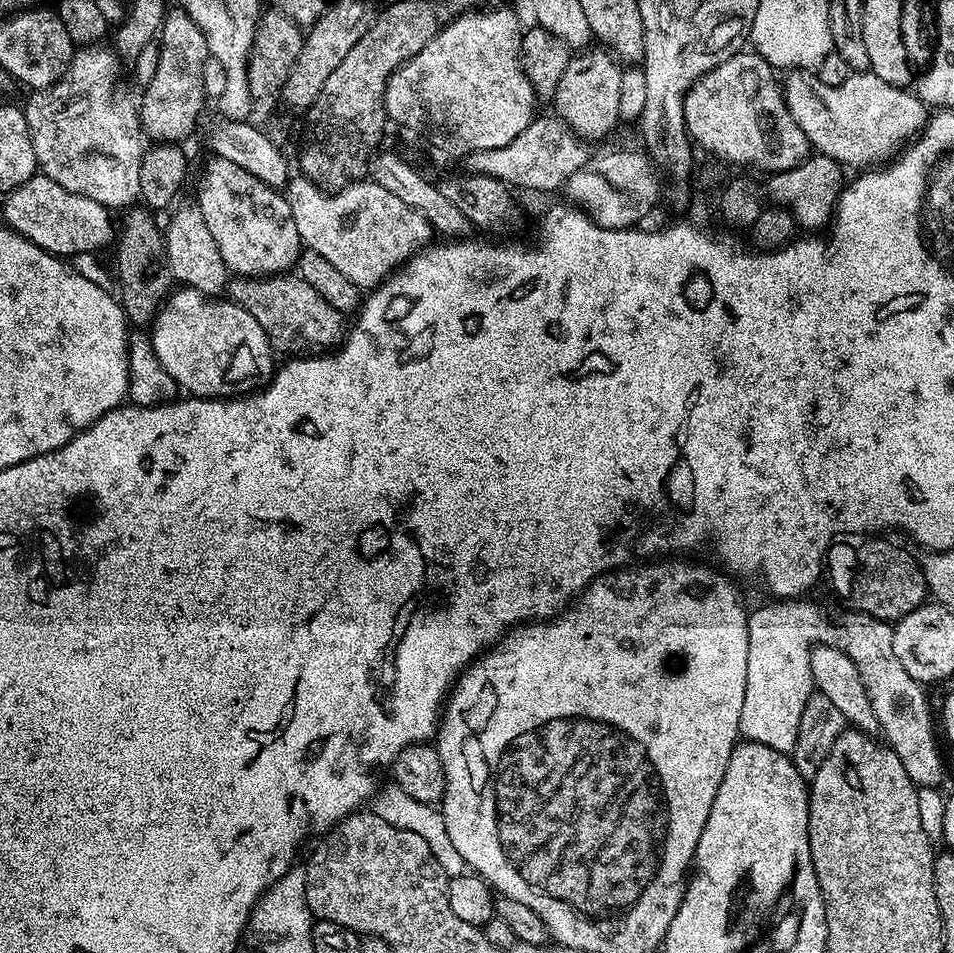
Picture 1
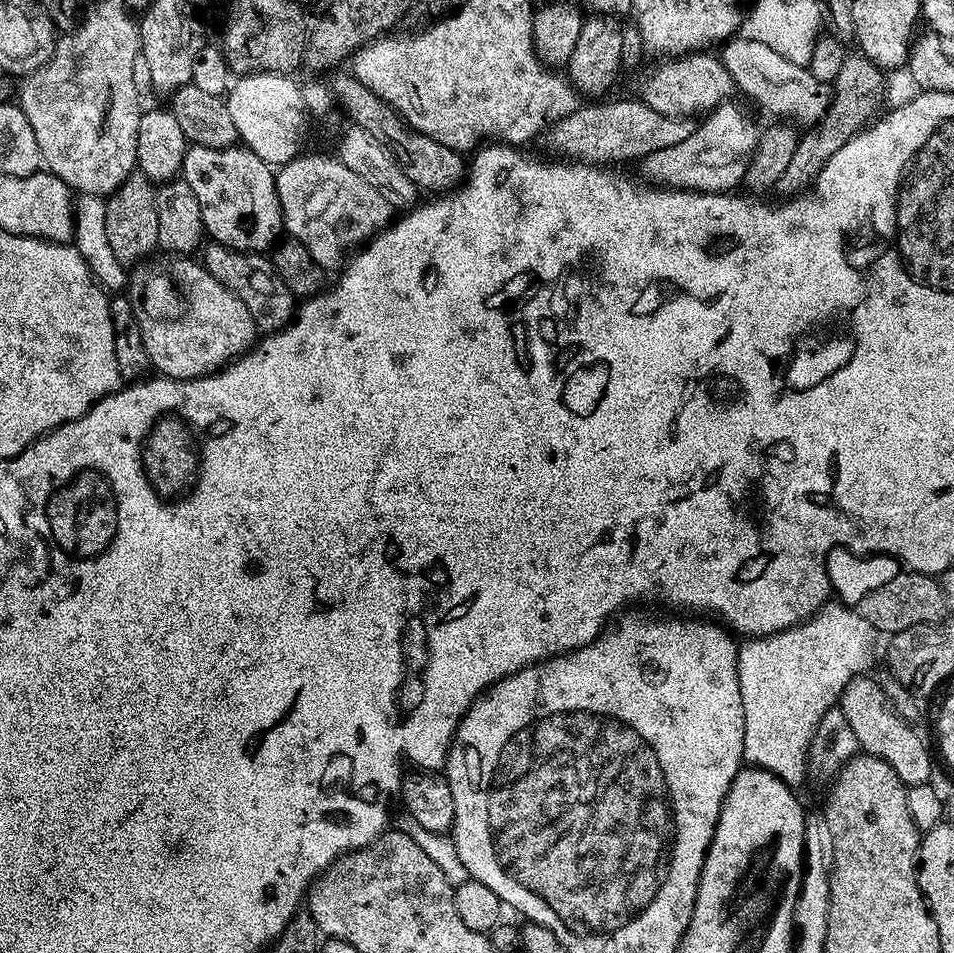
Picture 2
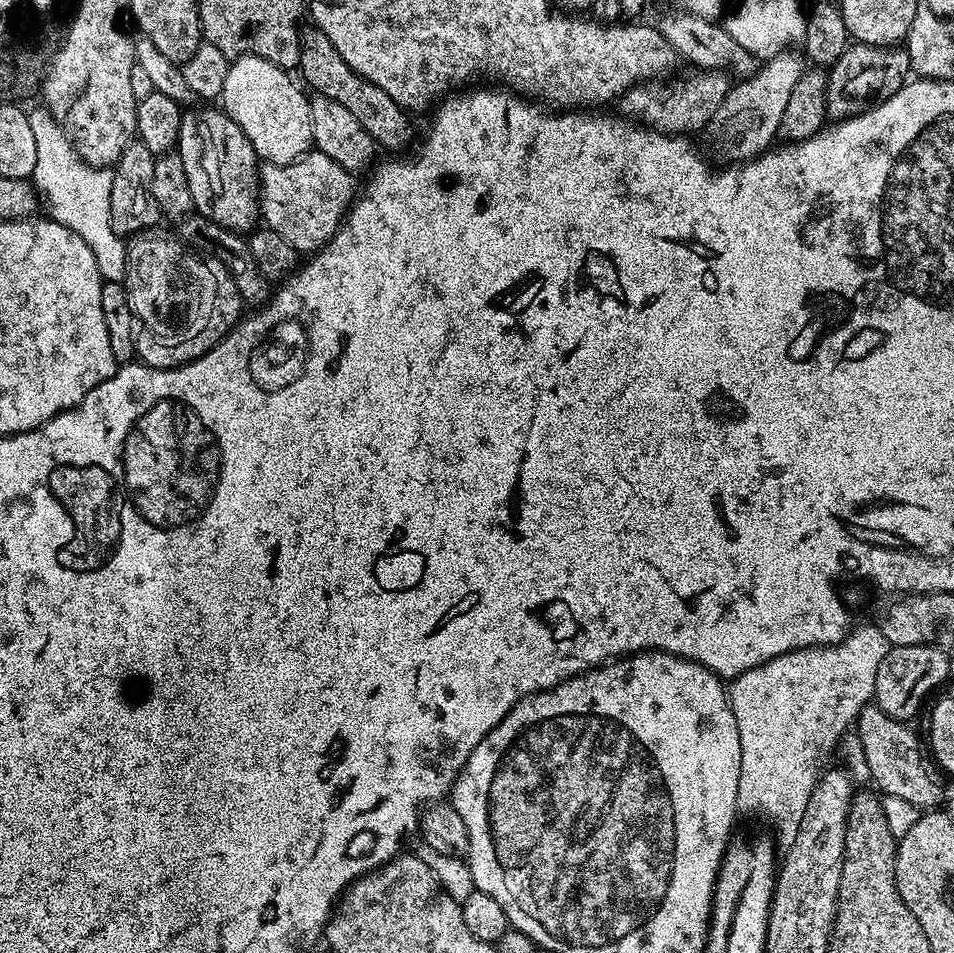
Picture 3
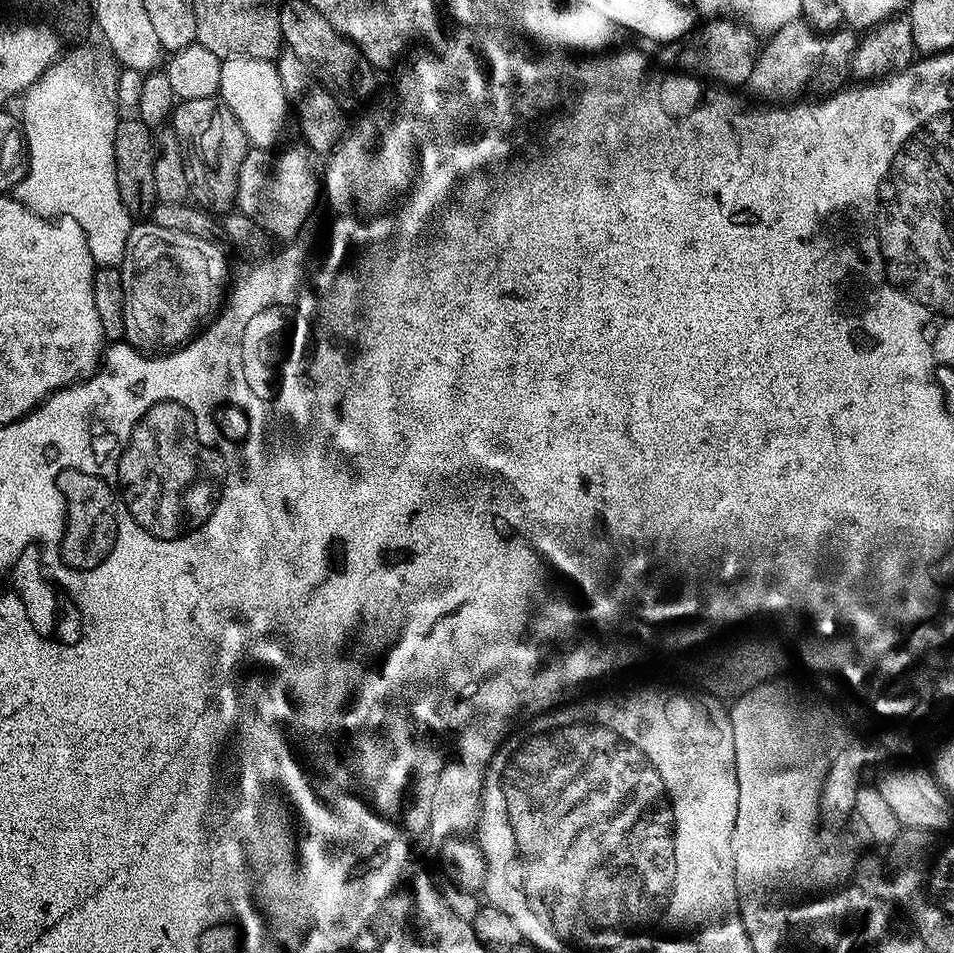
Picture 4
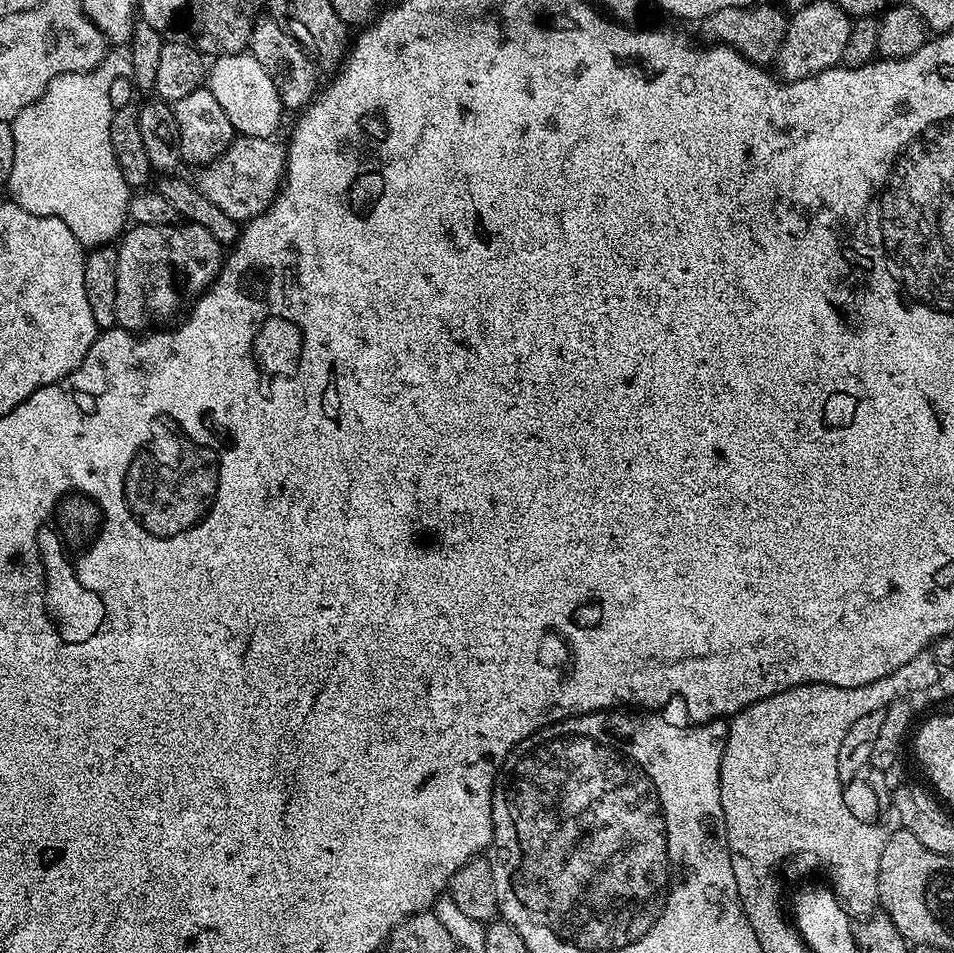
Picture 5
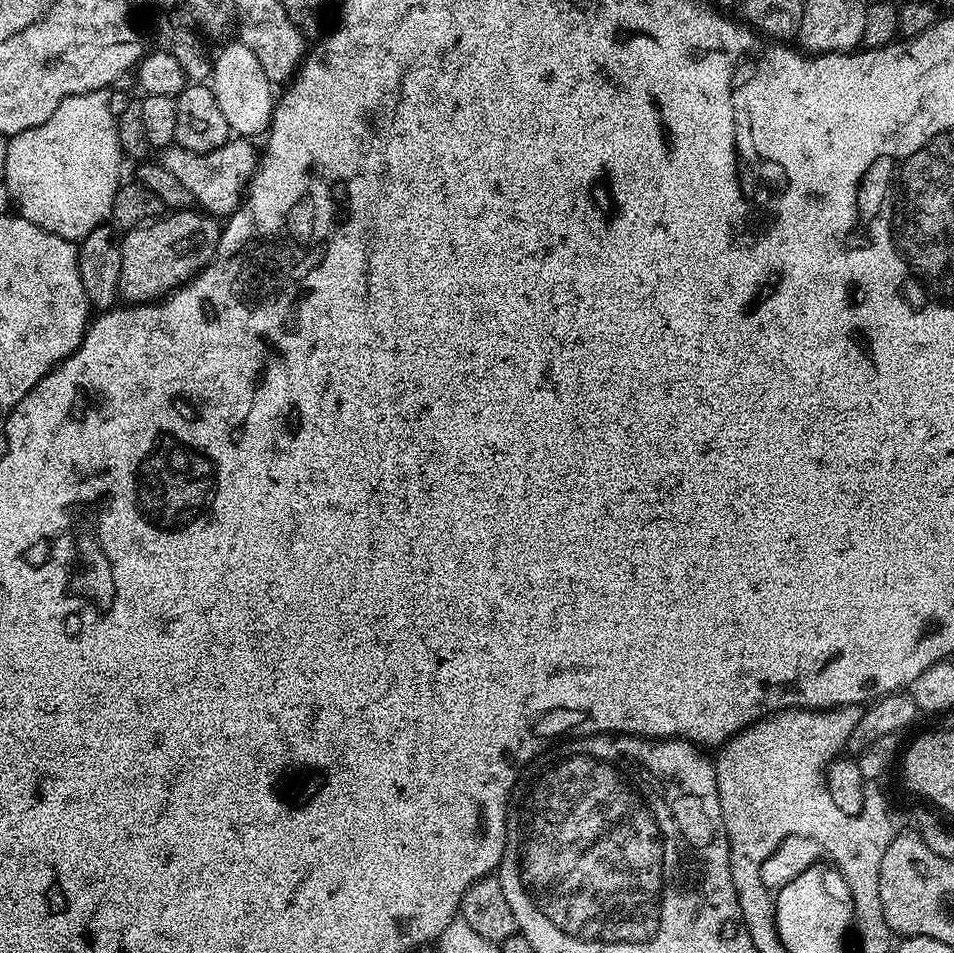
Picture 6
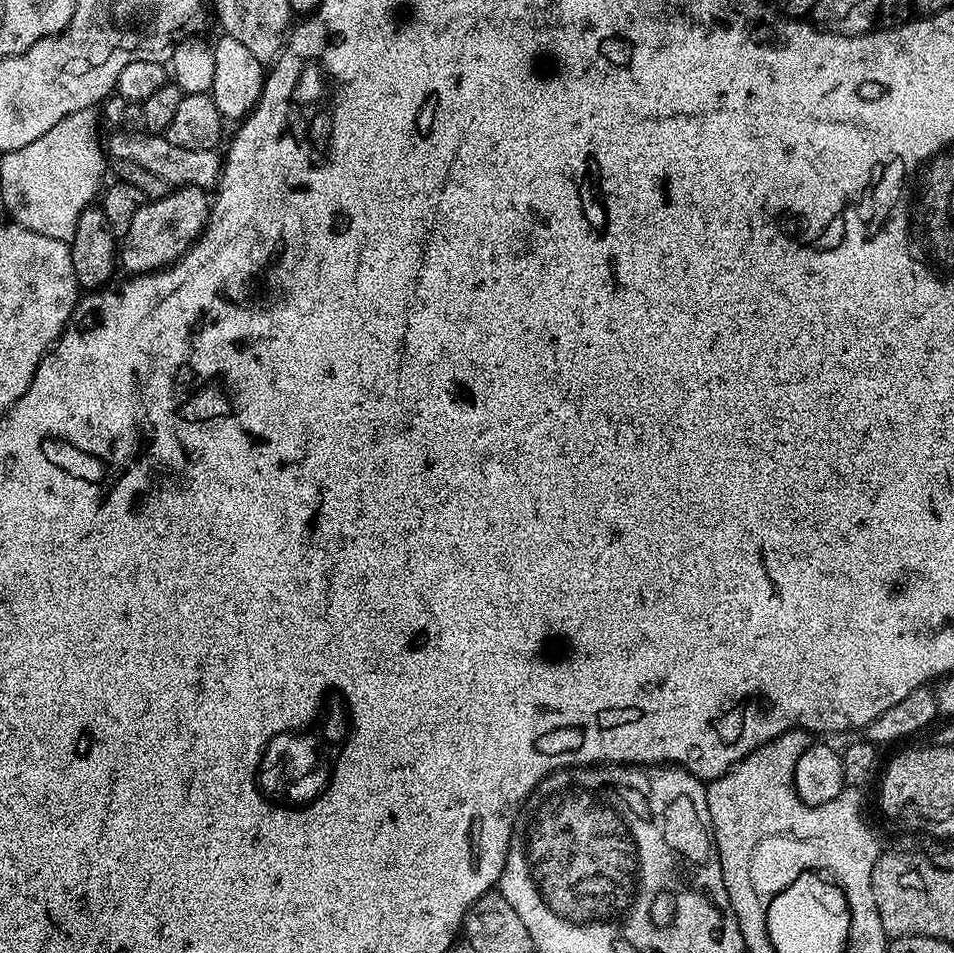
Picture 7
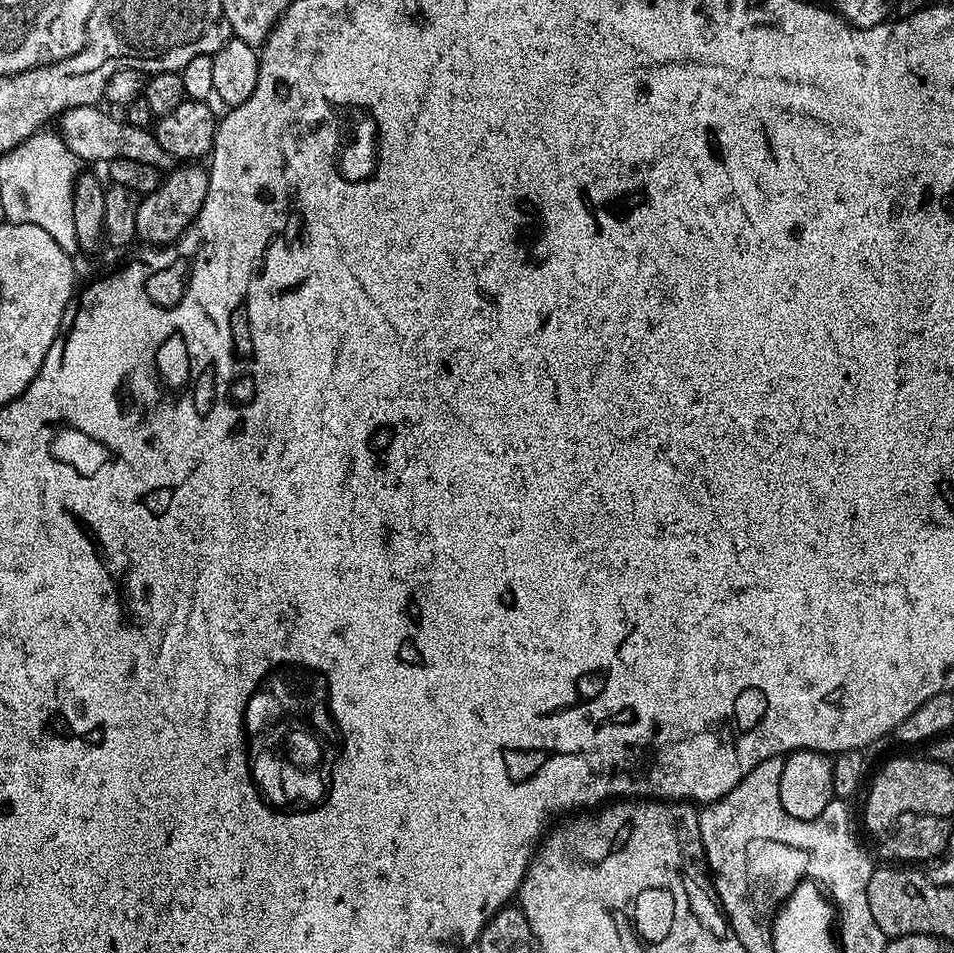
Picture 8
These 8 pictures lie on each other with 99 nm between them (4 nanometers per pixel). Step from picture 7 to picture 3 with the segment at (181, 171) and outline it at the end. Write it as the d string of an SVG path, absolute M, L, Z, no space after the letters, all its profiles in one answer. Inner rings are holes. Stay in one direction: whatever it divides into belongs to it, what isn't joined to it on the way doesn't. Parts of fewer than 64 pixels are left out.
M317 150L289 164L264 164L260 168L260 214L263 223L282 234L282 238L286 238L286 242L290 242L290 246L294 246L297 253L315 254L335 234L348 209L353 205L352 180L353 173Z

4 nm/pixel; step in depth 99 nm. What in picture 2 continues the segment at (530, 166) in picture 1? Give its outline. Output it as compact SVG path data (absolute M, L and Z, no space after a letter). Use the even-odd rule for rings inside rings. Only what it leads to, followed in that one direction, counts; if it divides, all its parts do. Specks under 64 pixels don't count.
M612 100L609 104L592 102L587 106L581 106L575 112L562 118L558 123L547 129L548 144L557 152L557 157L568 162L581 164L595 164L597 166L616 166L619 160L633 160L639 162L645 156L654 154L654 150L666 150L666 146L678 146L678 142L686 142L690 134L694 134L697 121L692 118L673 118L658 114L650 105L643 102L635 104L632 100Z

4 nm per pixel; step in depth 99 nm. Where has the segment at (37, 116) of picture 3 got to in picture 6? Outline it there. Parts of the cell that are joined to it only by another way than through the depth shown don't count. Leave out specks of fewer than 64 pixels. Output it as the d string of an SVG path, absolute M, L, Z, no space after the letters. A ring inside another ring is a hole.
M99 88L66 98L58 106L58 110L54 110L54 114L50 114L50 118L42 122L42 126L22 130L11 137L6 150L6 174L2 178L2 184L8 187L8 192L16 203L15 211L42 230L53 232L73 242L84 240L90 230L105 223L111 217L114 194L122 183L122 153L116 122L117 117L110 114L108 92Z

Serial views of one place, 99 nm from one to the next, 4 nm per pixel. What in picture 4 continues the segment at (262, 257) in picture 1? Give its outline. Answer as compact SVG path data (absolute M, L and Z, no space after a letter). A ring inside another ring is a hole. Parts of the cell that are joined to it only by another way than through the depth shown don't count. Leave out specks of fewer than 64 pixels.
M211 96L177 103L170 116L170 124L176 129L184 147L188 191L195 203L216 214L229 211L234 204L236 172L250 147L242 126L238 126L238 118L234 118L223 100Z

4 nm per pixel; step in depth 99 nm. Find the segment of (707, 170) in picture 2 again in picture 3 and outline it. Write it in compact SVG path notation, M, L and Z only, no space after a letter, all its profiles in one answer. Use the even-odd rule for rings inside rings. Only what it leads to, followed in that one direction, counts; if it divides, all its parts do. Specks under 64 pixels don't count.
M792 50L779 52L777 56L765 59L751 76L737 79L729 87L726 98L722 98L722 106L718 106L718 114L714 114L710 125L712 140L728 159L725 161L750 160L773 147L780 131L786 102L790 102L790 94L794 94L794 86L806 67L805 61L794 53Z

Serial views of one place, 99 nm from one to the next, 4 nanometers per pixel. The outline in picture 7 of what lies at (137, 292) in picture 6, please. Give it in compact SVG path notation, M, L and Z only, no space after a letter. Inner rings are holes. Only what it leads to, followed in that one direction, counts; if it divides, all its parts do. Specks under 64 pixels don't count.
M177 187L169 190L160 200L148 200L134 214L130 230L122 237L118 248L118 264L128 274L158 272L161 268L175 264L208 224L210 196L203 188Z

